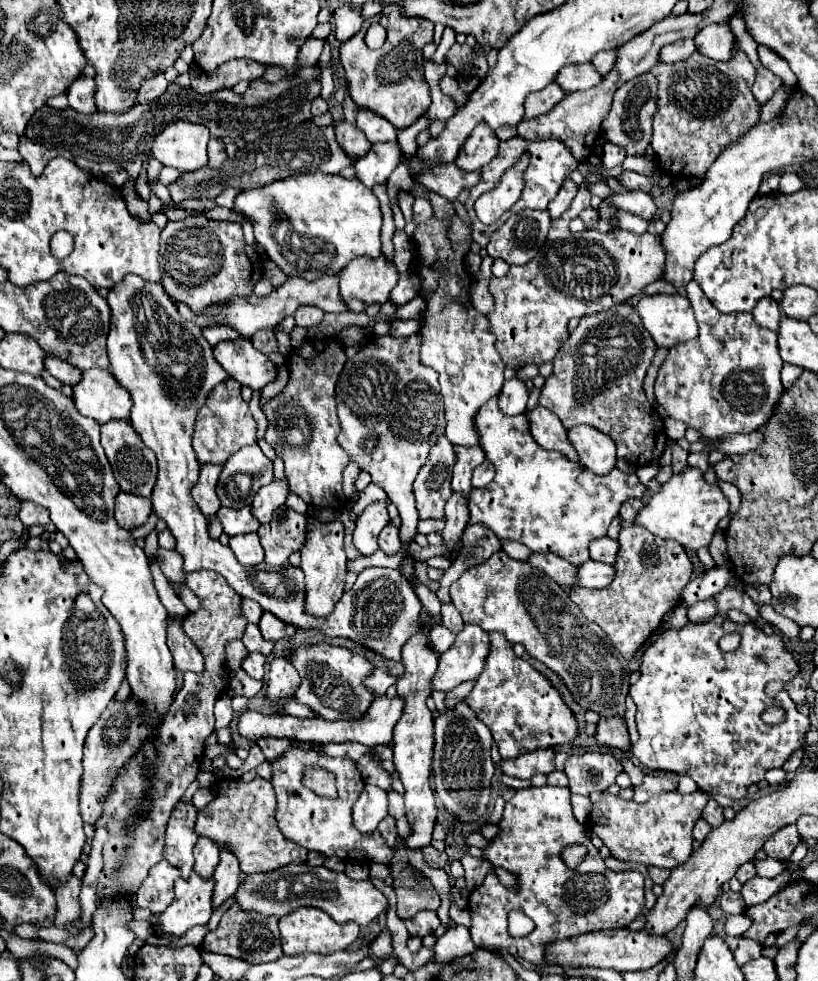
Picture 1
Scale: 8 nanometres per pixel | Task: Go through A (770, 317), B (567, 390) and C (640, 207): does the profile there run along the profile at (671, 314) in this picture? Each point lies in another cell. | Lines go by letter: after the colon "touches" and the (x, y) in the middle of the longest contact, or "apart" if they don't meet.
A: apart
B: touches (644, 327)
C: apart

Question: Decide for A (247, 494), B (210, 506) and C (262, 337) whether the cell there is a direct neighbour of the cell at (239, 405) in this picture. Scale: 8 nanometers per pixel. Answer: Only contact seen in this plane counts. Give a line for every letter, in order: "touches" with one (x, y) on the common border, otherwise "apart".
A: touches (236, 451)
B: touches (212, 464)
C: apart

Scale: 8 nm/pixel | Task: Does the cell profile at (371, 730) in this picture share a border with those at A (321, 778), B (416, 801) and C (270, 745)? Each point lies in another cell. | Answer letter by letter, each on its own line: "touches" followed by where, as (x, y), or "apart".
A: apart
B: touches (400, 716)
C: touches (272, 735)

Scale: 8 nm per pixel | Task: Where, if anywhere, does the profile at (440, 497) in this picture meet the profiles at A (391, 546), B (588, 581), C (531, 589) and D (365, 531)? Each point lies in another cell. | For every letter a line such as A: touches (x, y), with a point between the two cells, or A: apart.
A: apart
B: apart
C: apart
D: apart

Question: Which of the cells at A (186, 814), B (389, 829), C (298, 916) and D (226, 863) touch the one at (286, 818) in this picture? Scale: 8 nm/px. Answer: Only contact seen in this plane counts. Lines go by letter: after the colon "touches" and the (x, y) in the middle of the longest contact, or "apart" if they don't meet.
A: apart
B: touches (384, 840)
C: apart
D: apart

